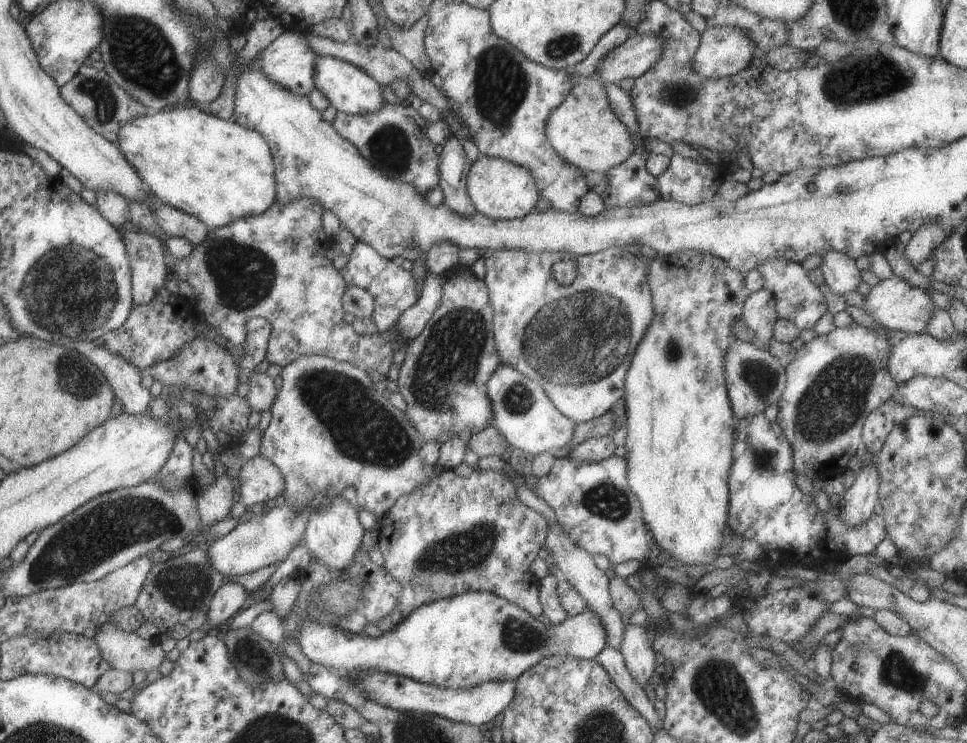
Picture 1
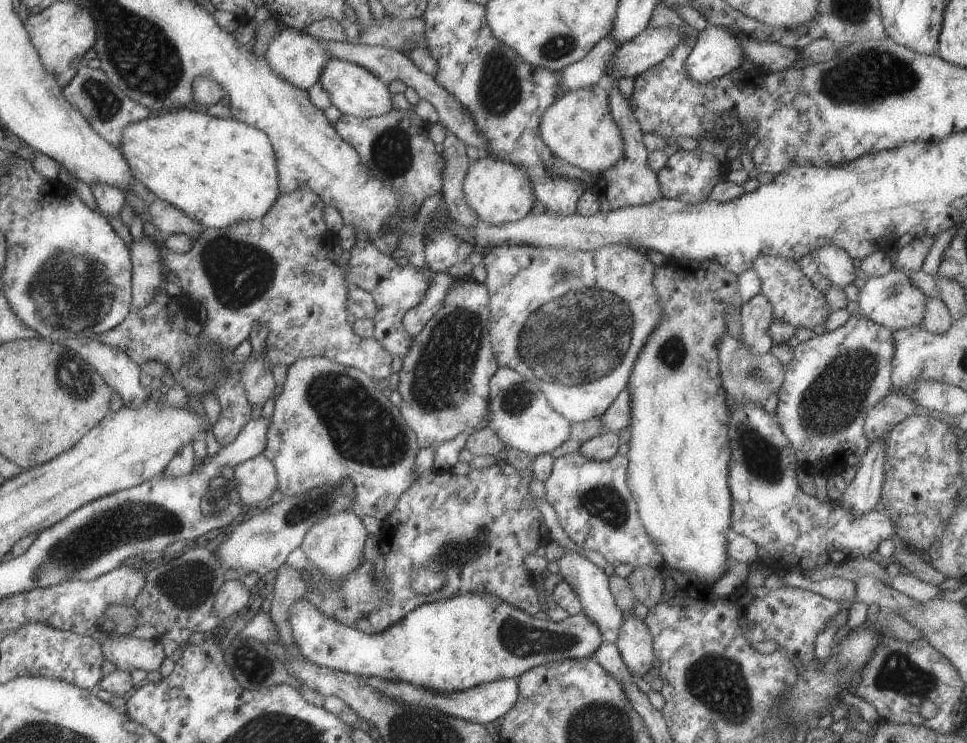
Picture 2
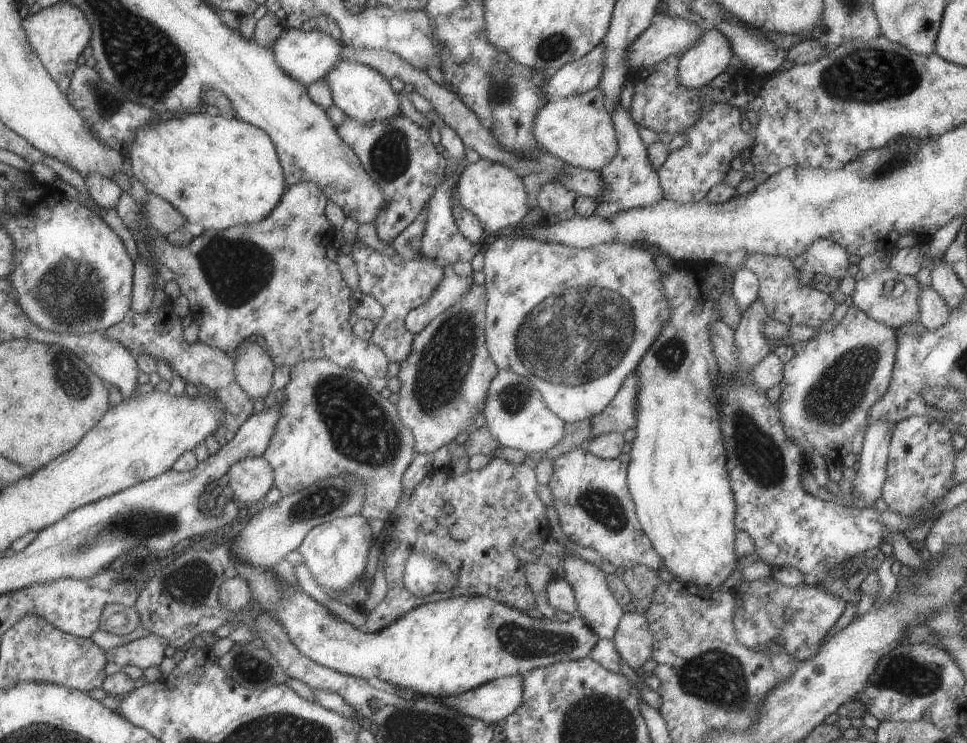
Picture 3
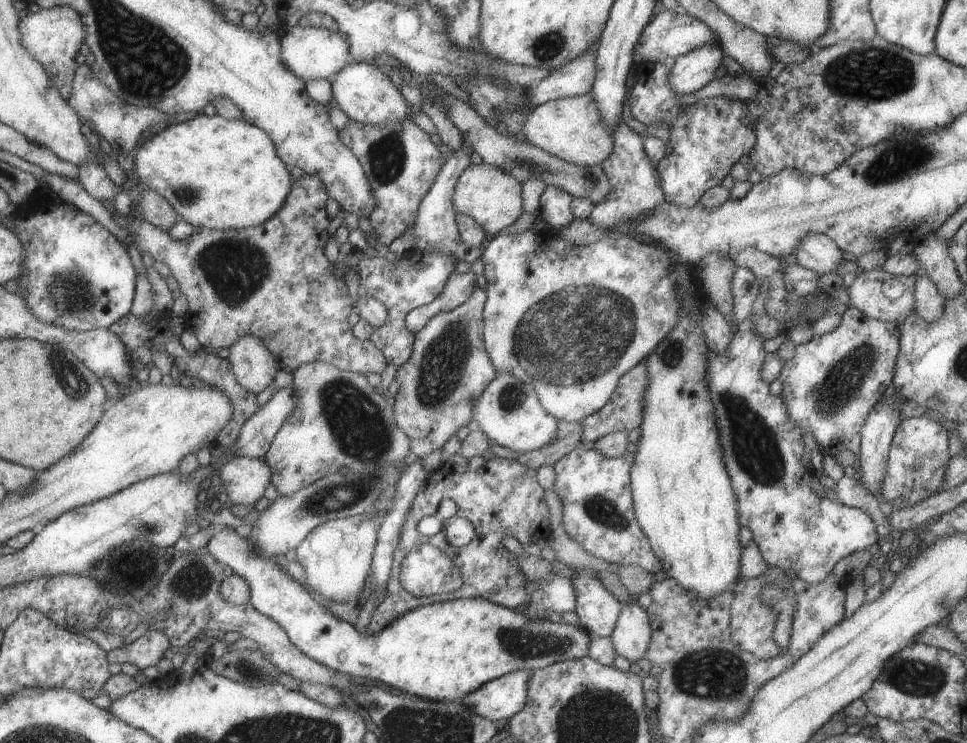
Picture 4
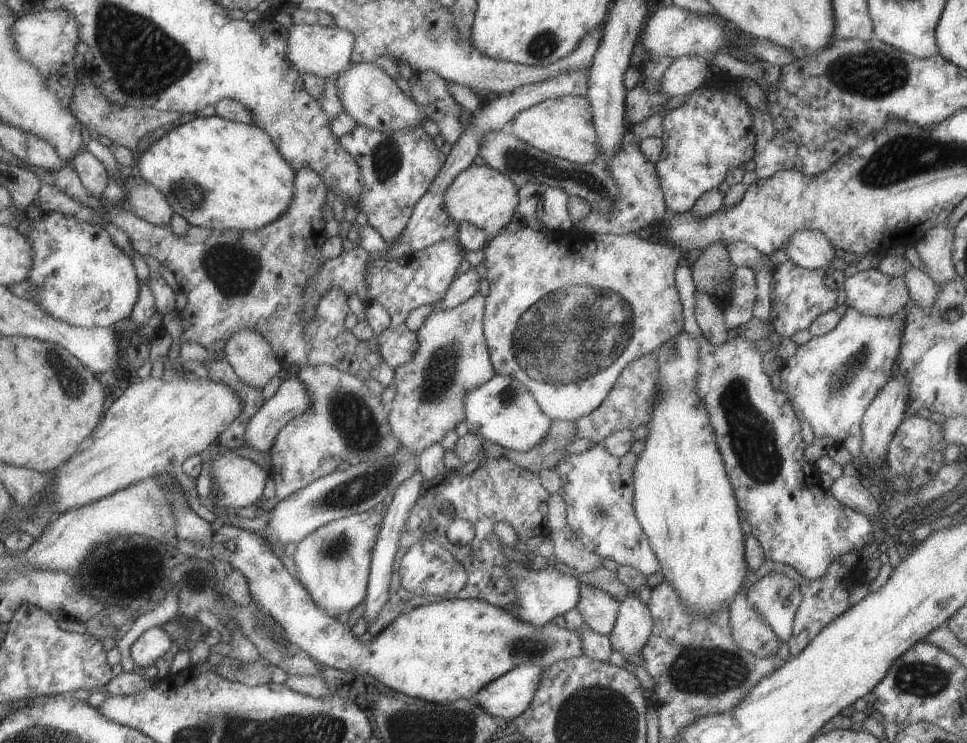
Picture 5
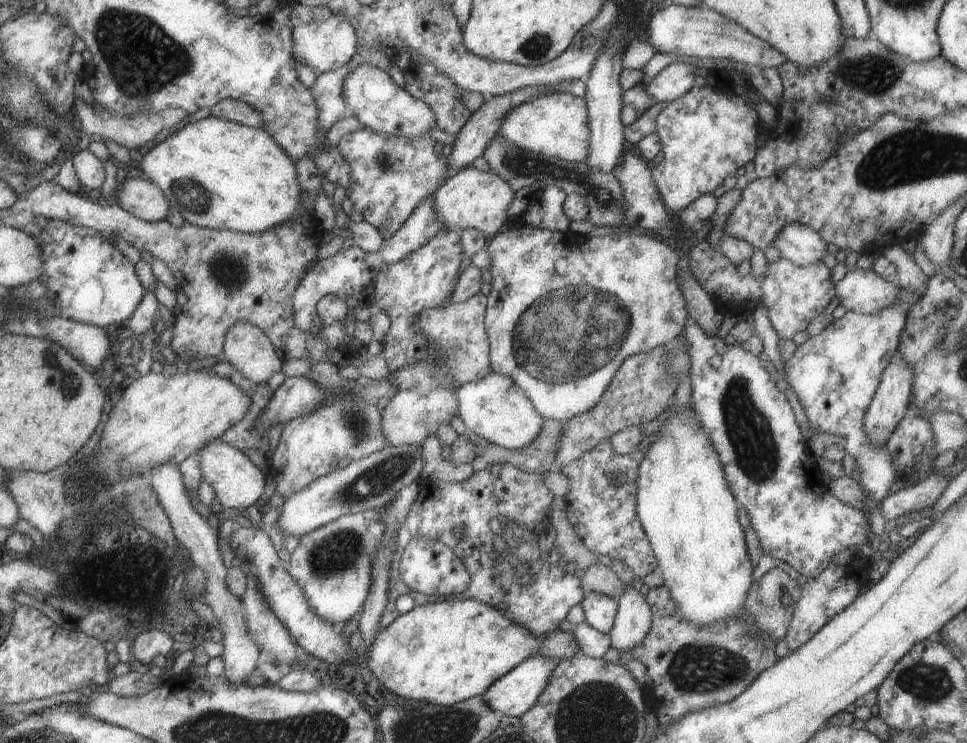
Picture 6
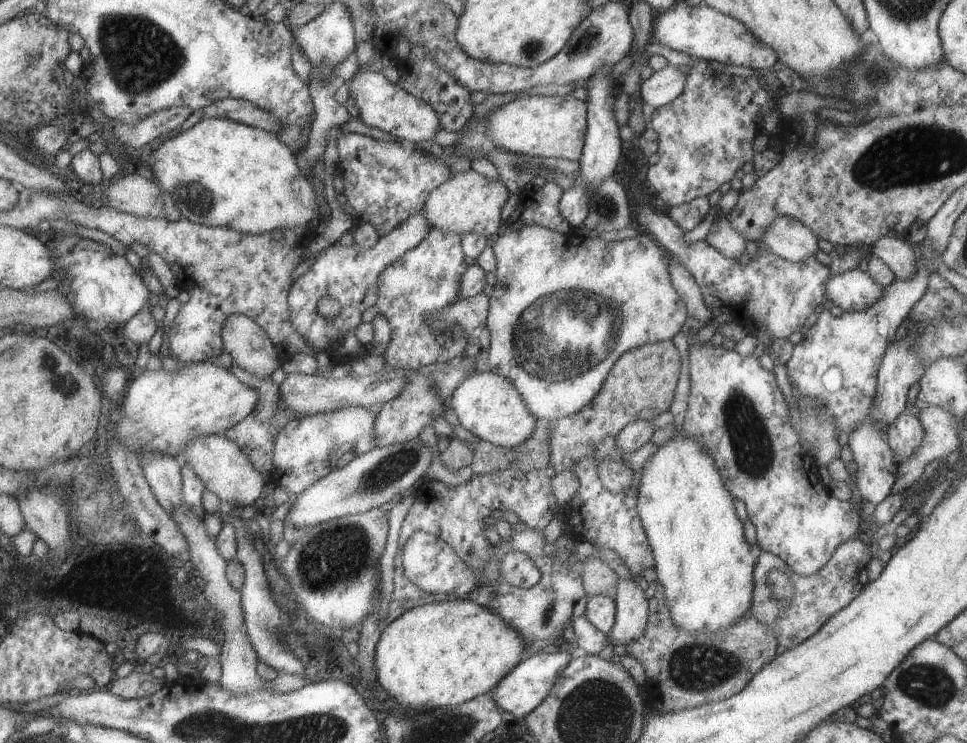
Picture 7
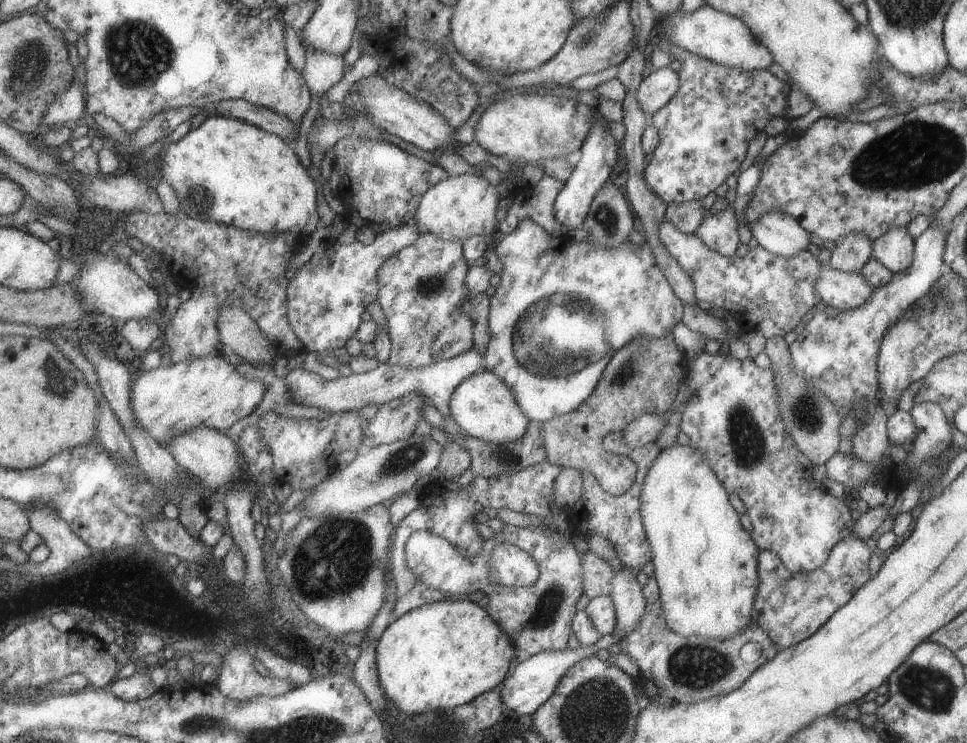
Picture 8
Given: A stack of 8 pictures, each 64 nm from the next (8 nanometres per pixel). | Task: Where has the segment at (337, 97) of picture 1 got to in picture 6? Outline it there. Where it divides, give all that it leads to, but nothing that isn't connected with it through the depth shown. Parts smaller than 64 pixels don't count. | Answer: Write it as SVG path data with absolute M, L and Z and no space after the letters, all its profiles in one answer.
M369 63L356 67L346 75L343 96L359 122L379 133L413 139L429 134L429 130L436 126L436 115L428 103L414 98L405 88L396 84L386 71Z

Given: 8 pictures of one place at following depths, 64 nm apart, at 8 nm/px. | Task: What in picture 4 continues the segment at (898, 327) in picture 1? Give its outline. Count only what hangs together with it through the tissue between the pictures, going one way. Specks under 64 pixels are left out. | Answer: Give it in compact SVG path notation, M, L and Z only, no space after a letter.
M882 268L873 271L865 271L856 277L848 289L850 302L853 307L864 312L866 316L877 321L894 321L901 324L907 316L915 312L915 284L917 275L898 275L882 270Z

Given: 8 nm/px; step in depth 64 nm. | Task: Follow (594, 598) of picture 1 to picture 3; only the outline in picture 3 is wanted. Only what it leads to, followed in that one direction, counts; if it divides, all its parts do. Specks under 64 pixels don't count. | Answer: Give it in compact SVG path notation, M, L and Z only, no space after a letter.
M568 555L564 559L562 569L563 578L565 578L573 588L580 614L582 618L594 629L602 639L613 640L615 637L617 626L619 625L622 615L625 613L610 590L607 583L607 574L597 565L583 560L578 555Z

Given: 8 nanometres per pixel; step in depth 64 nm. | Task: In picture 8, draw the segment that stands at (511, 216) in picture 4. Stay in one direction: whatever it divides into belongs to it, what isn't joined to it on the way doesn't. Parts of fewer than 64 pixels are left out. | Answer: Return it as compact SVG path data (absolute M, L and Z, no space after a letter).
M461 174L448 177L446 180L431 186L422 197L415 212L415 223L421 233L431 232L440 235L444 240L464 242L468 237L482 235L492 236L498 233L498 202L509 196L509 188L500 182L493 186L485 175Z

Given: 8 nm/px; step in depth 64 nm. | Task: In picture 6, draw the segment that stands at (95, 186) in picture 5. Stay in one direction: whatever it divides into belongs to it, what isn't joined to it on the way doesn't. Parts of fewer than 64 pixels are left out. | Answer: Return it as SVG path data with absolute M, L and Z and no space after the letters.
M90 149L78 150L71 154L74 170L87 192L100 190L105 181L105 168Z

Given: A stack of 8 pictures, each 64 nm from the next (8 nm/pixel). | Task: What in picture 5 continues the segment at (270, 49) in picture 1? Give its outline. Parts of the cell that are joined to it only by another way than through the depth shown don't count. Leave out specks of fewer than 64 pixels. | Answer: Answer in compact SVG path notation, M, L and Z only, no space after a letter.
M291 25L287 29L287 57L291 65L300 73L319 76L322 79L336 78L353 63L355 36L338 25Z

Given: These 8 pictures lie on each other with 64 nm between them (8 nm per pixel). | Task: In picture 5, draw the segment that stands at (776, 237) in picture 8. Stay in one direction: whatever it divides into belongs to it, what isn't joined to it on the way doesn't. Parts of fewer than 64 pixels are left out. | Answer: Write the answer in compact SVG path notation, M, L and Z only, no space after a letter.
M804 229L795 232L784 250L790 259L805 269L822 269L827 272L836 258L834 245L820 231Z

